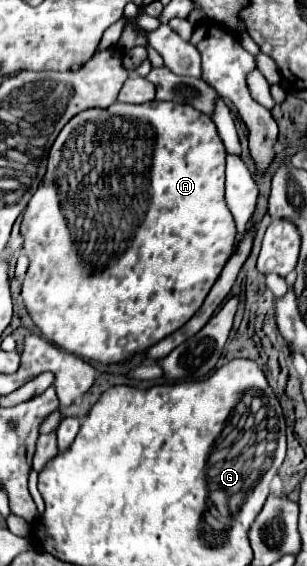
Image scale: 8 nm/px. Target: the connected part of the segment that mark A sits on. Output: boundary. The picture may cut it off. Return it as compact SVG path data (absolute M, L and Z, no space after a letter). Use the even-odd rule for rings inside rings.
M151 100L145 104L113 102L105 110L91 108L77 114L73 122L65 124L65 130L61 130L61 134L57 136L49 152L49 166L45 180L29 200L21 224L21 234L25 238L23 248L29 256L29 268L23 280L21 296L27 312L31 314L41 334L61 350L67 350L83 360L93 360L101 364L119 364L133 358L139 352L149 350L161 338L181 328L201 308L205 296L209 294L211 286L219 278L229 258L229 250L233 250L235 226L233 226L233 214L229 214L229 208L225 206L223 188L225 188L225 146L217 134L213 120L207 114L193 110L193 106L185 106L179 102L159 102L159 100ZM59 184L67 188L67 220L59 200L59 188L61 188Z

